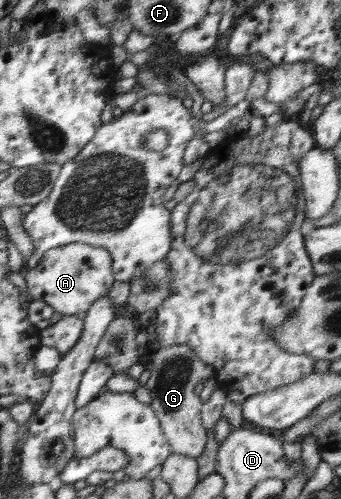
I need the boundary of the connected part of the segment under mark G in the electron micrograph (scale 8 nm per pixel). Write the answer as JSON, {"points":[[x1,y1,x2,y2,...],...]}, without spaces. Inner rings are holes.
{"points":[[168,345,157,350,146,369,150,370,150,378,145,385,152,396,150,405,162,422,163,432,172,451,178,455,200,457,204,453,208,438,200,418,203,402,194,393,194,387,204,378,216,377,214,367,200,361,188,345]]}

